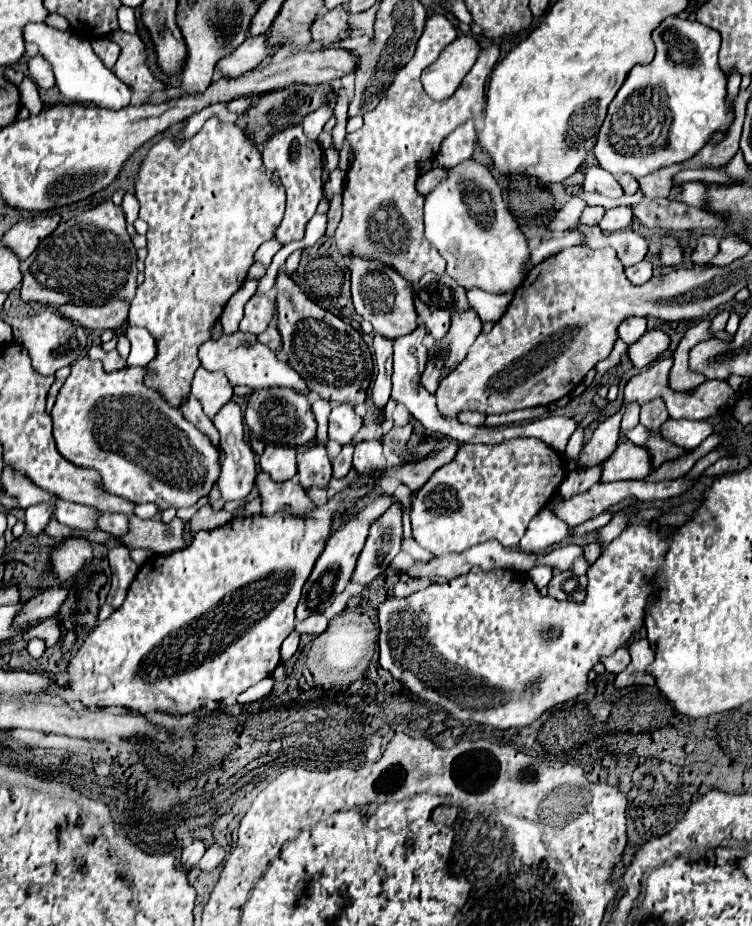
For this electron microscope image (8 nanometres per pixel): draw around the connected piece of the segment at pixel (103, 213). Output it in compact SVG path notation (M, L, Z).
M106 200L76 218L58 224L58 228L20 264L20 272L24 276L20 292L24 302L48 306L102 306L114 300L130 302L138 287L138 270L136 248L126 232L124 210L112 200Z

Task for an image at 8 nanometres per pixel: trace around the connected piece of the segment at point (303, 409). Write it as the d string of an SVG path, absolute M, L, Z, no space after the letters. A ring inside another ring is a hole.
M264 388L260 392L252 392L252 396L248 398L248 408L244 412L244 420L250 430L268 444L300 448L316 438L316 420L312 414L312 404L306 396L300 396L290 388Z

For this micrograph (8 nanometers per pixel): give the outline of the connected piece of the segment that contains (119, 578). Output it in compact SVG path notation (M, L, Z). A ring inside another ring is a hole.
M112 548L108 552L110 568L112 568L112 588L108 592L106 604L110 604L114 610L120 608L120 604L126 600L126 592L138 572L138 566L128 556L126 548Z

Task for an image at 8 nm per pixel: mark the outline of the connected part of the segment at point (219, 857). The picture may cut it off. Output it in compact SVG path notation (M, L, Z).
M212 844L212 846L206 850L206 854L202 856L202 860L198 862L198 866L200 866L202 872L212 872L218 864L222 864L224 856L226 856L226 852L224 852L218 844Z

